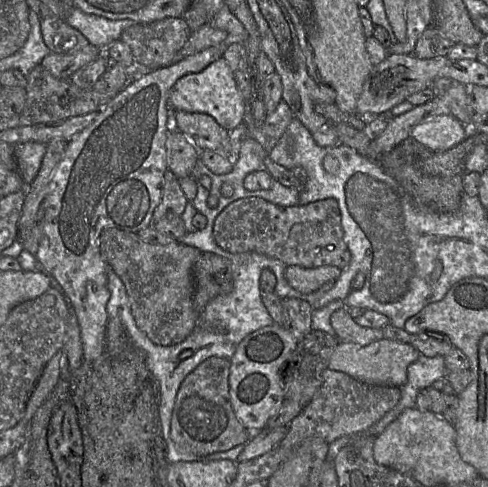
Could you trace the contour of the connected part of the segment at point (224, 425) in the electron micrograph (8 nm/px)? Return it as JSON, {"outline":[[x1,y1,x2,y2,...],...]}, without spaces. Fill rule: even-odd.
{"outline":[[210,357,182,381,172,411,170,438,180,452,210,455,245,445,250,432,236,418,229,394,230,359]]}

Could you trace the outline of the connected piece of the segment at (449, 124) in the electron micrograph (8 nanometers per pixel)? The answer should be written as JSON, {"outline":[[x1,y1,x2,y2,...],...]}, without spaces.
{"outline":[[449,114,418,124,410,137,433,152,443,152,463,142,469,132,465,125]]}

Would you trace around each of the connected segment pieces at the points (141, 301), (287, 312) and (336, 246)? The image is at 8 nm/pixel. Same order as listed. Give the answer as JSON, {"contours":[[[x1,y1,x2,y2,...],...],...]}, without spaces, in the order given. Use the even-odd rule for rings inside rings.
{"contours":[[[108,228,100,234,100,251,125,286,137,327,153,343,176,345,193,332,200,315,193,306,193,266,200,250,181,243,153,245,141,240,137,233]],[[298,298,281,299,282,327,302,340,311,331,312,305]],[[259,197,241,198,227,205,216,217,213,237,227,252,255,252,278,259,287,266,335,266,343,270,351,260,344,241,339,205,333,198,289,207,281,207]]]}

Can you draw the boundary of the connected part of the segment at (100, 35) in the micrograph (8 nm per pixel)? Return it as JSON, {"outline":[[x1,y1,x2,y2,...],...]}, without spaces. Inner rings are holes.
{"outline":[[77,7,73,9,66,22,81,32,91,45,102,49,121,39,122,32,135,23,129,19,110,20,87,14]]}

